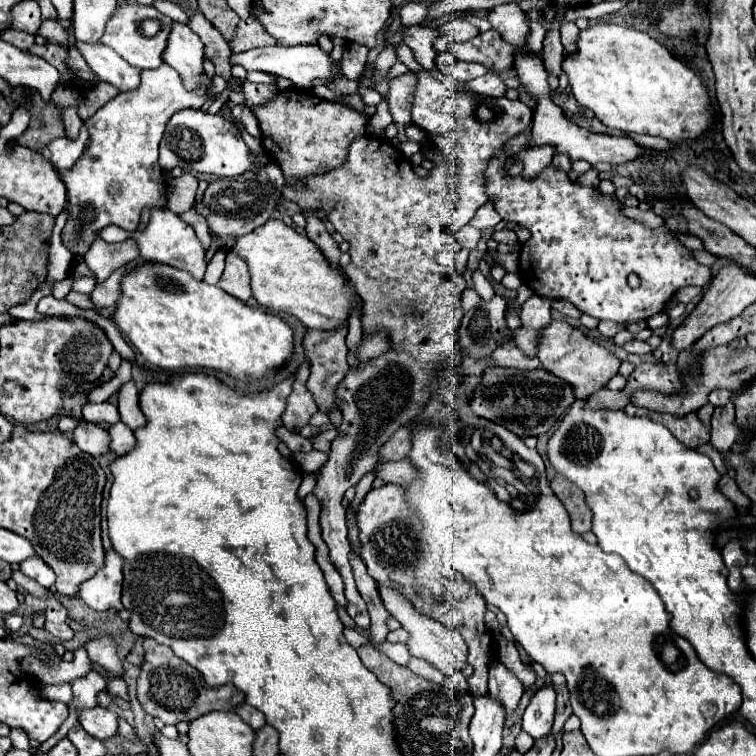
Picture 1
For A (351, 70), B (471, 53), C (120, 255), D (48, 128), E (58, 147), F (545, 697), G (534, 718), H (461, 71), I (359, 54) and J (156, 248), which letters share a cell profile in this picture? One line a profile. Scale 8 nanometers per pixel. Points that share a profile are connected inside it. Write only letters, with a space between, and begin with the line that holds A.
A I
B
C
D
E
F G
H
J

